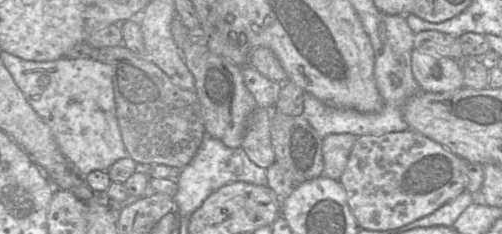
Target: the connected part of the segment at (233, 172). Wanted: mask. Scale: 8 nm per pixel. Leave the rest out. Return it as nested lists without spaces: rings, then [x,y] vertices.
[[[205,135],[191,162],[179,170],[177,192],[174,195],[179,217],[189,217],[217,189],[233,182],[267,185],[266,169],[253,163],[241,147],[231,148],[219,139]]]

